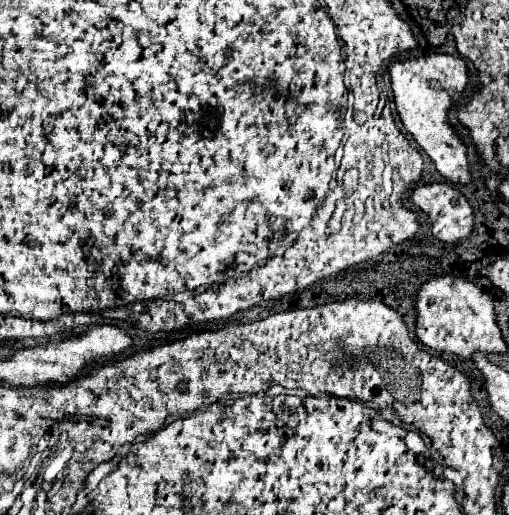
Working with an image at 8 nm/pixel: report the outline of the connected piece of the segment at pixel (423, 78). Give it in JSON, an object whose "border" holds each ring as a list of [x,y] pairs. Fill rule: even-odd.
{"border":[[[429,53],[421,57],[405,57],[389,63],[391,89],[395,97],[395,107],[401,117],[401,123],[411,133],[415,143],[431,157],[437,171],[453,181],[453,183],[469,183],[469,161],[467,147],[461,143],[457,133],[447,121],[447,111],[453,103],[453,95],[457,95],[461,85],[467,85],[469,73],[463,59],[447,55],[447,53]]]}

